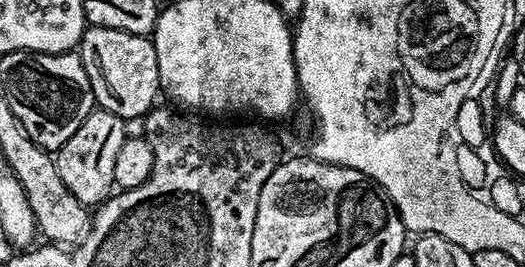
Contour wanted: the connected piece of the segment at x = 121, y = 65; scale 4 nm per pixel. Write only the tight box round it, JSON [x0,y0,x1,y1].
[78,25,162,123]

